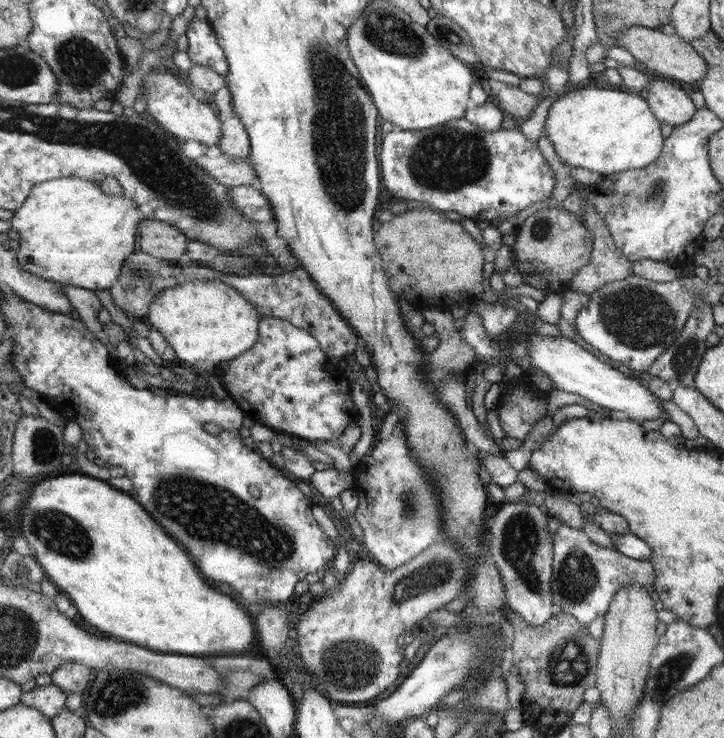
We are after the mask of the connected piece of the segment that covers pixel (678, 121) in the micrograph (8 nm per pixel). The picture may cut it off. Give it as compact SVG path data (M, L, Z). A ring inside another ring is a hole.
M659 79L651 81L643 95L663 124L680 126L690 122L695 116L696 106L688 94L673 83Z

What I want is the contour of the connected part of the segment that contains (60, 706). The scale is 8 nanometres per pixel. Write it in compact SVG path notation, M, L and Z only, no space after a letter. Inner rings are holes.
M52 683L42 687L36 685L30 692L22 693L21 704L40 710L44 717L52 720L65 710L64 700L64 690Z

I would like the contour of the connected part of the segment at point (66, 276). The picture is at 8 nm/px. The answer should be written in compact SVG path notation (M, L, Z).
M68 177L47 180L33 188L23 206L14 212L10 222L12 229L20 235L20 240L14 244L17 250L15 259L23 270L60 285L71 285L95 292L113 287L119 279L126 259L134 253L136 232L143 222L143 216L138 204L131 197L123 194L110 196L103 192L98 183L79 177Z

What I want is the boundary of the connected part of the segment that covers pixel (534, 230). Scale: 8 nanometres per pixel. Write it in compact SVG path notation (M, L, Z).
M544 208L526 218L524 224L515 230L516 244L511 247L514 266L524 276L524 283L540 289L546 296L552 288L548 287L546 271L558 274L558 282L568 284L576 272L591 261L594 252L594 237L582 220L563 208Z

